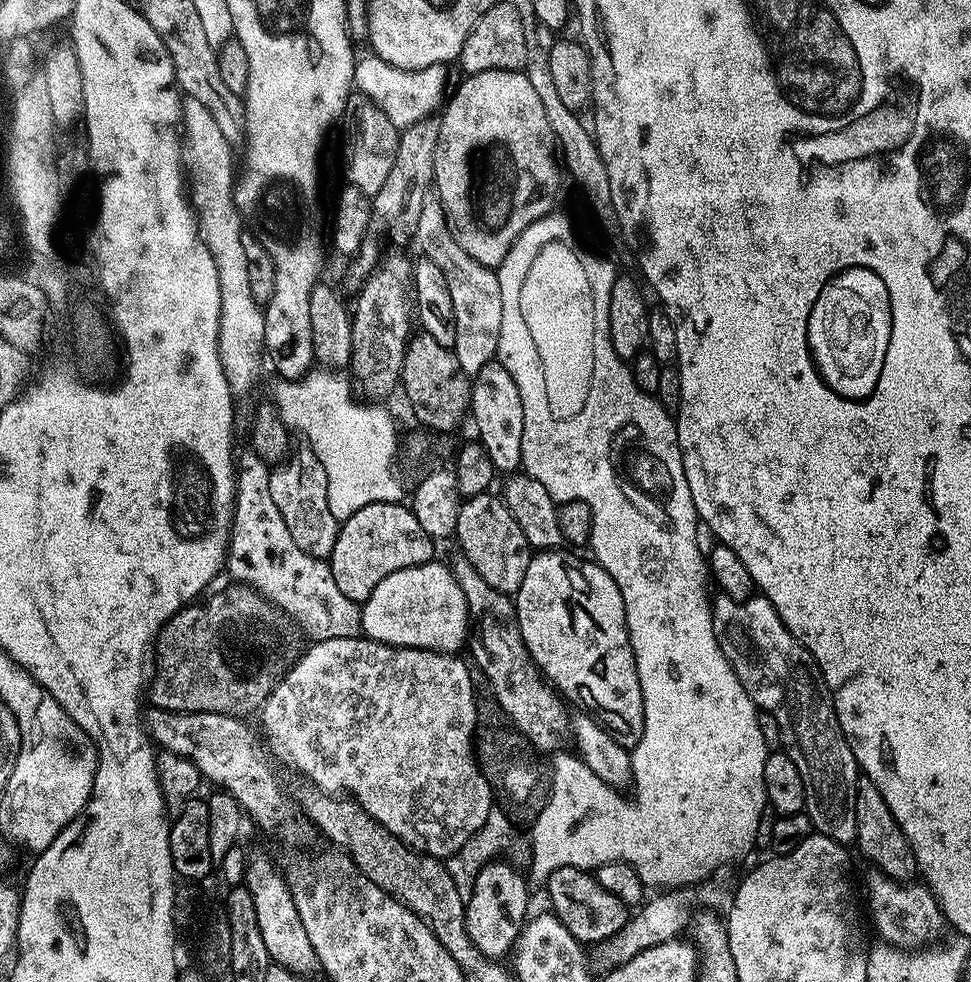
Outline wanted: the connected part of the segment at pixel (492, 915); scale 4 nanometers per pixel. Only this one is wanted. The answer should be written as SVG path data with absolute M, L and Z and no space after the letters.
M491 862L477 874L474 890L464 905L466 934L470 934L470 942L474 942L482 954L493 958L504 958L511 953L512 945L516 943L529 915L529 881L526 876L524 881L524 876L518 869L500 863Z

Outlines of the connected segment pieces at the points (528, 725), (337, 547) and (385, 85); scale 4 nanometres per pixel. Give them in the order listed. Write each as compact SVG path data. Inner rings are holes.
M453 555L450 560L450 569L452 576L462 590L469 617L472 619L470 624L470 648L472 644L472 656L476 659L474 661L475 667L480 668L482 674L486 674L492 695L500 703L504 713L512 719L517 730L532 743L533 748L541 754L552 751L552 753L555 753L557 751L555 748L563 740L566 740L565 733L570 728L568 713L566 714L564 710L565 703L557 696L555 689L544 679L540 669L536 667L532 656L528 653L528 647L522 638L522 630L518 626L518 614L516 613L513 597L490 586L464 555Z
M403 503L362 506L349 520L339 525L330 557L334 581L349 599L363 602L370 598L382 578L398 570L429 563L433 559L434 541L418 526L411 507Z
M361 55L356 61L355 87L359 95L367 96L373 104L378 105L382 114L386 114L386 118L390 118L390 122L394 122L396 128L401 130L408 128L414 122L433 115L441 107L446 96L445 65L435 64L418 70L406 70L398 66L390 66L390 62L386 62L381 56L367 55L364 57Z

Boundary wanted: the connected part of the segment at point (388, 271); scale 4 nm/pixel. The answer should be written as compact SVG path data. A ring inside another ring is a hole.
M385 251L370 275L359 285L360 293L356 296L356 308L354 304L350 312L352 317L351 375L358 382L360 379L361 384L368 391L377 392L380 396L386 395L392 387L395 389L399 385L404 350L414 328L412 266L413 261L408 260L406 253Z

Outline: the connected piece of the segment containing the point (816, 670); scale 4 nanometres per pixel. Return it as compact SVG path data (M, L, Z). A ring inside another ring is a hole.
M723 594L717 597L710 605L712 629L718 638L718 646L722 654L726 654L734 674L738 674L746 694L750 694L757 709L774 714L774 718L778 718L783 751L788 753L794 766L798 766L798 774L802 774L804 811L811 818L813 829L834 842L851 845L856 838L858 765L848 745L848 737L844 735L840 725L840 719L836 716L836 707L832 705L832 692L826 686L820 668L796 637L790 634L790 630L786 630L782 618L778 618L774 606L767 598L759 594L742 601Z

